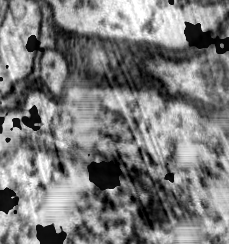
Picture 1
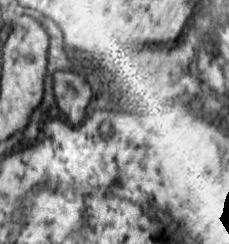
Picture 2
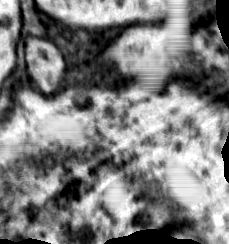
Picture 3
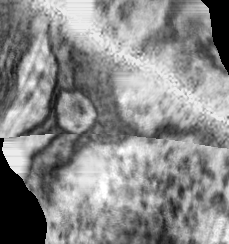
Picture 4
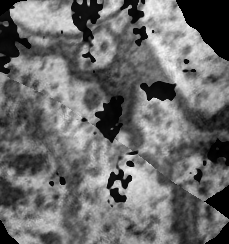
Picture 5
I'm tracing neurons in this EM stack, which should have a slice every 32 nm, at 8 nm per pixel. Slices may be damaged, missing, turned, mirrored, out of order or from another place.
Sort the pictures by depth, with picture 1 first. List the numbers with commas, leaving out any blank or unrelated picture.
1, 2, 3, 5, 4

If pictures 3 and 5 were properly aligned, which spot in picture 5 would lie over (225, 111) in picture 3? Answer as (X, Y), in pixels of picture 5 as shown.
(178, 240)

